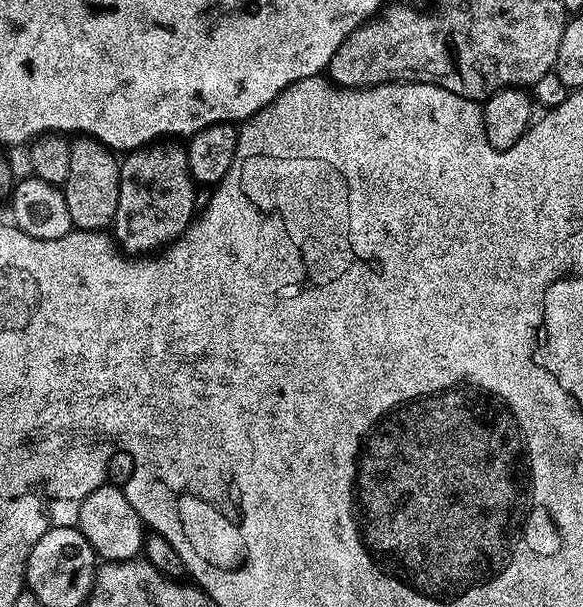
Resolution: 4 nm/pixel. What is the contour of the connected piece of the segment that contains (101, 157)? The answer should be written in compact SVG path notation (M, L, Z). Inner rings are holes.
M77 137L70 142L71 173L63 185L67 210L79 231L105 231L112 224L119 205L121 164L118 156L98 139Z

